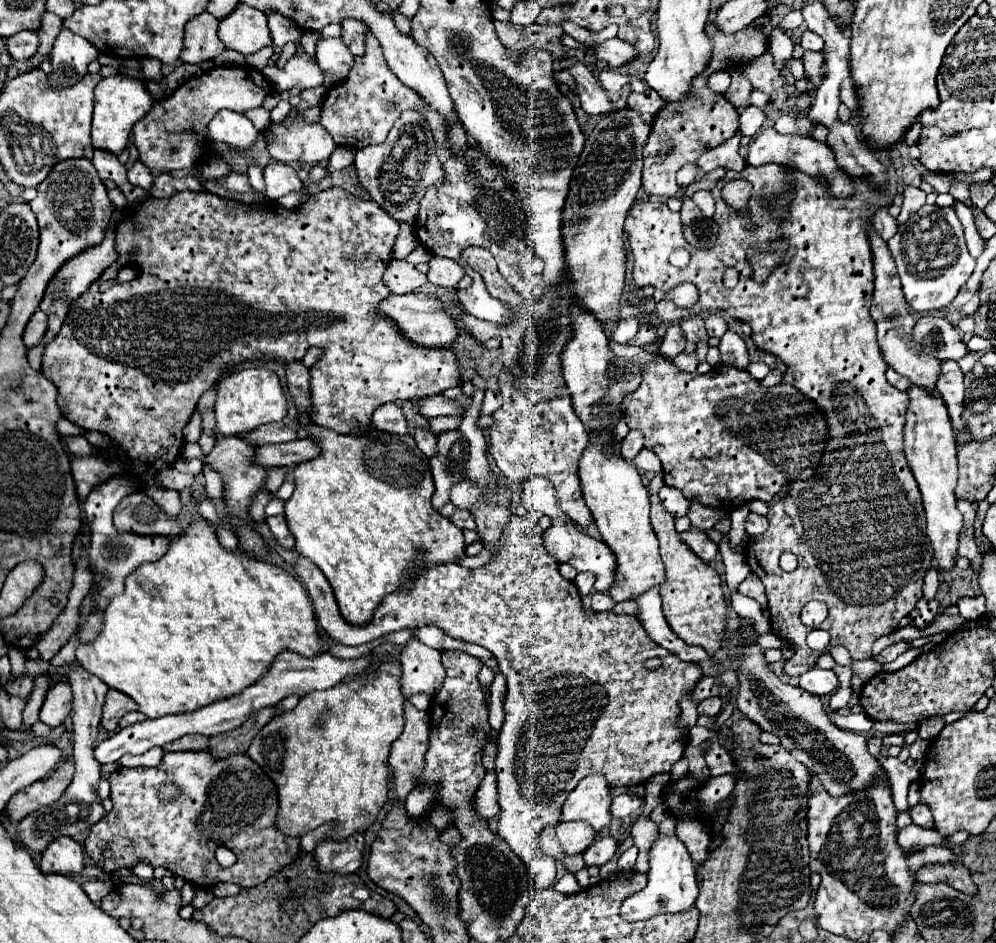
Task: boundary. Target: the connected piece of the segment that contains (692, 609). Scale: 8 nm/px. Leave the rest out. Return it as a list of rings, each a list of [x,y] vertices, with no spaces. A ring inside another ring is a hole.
[[[652,499],[650,521],[660,541],[660,555],[666,569],[664,583],[658,587],[666,621],[684,643],[700,645],[708,653],[714,653],[722,643],[722,633],[726,631],[726,601],[720,587],[720,577],[710,565],[698,559],[698,555],[694,555],[694,551],[690,551],[688,545],[682,543],[680,533],[674,529],[672,513],[668,513],[658,499]],[[670,561],[676,561],[676,563],[670,563]]]

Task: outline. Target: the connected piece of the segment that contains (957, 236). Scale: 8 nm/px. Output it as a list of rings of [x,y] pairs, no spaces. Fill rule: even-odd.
[[[954,207],[936,209],[926,217],[908,219],[888,241],[888,249],[898,267],[906,301],[916,311],[948,307],[976,267],[976,261],[966,249],[964,233]]]

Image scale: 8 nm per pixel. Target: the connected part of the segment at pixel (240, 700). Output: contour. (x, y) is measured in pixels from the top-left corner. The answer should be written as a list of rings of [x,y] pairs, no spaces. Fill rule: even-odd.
[[[286,649],[284,653],[276,655],[274,663],[268,667],[268,671],[262,675],[262,679],[258,679],[258,683],[246,687],[242,693],[232,695],[228,699],[220,699],[216,703],[210,703],[202,709],[196,709],[192,713],[182,713],[182,715],[166,715],[166,717],[158,717],[158,719],[146,719],[142,723],[130,725],[120,729],[114,737],[104,739],[102,743],[98,743],[94,757],[104,765],[104,763],[116,763],[124,753],[132,753],[132,755],[140,755],[152,747],[164,747],[166,743],[172,743],[176,739],[180,739],[182,735],[190,735],[190,733],[200,733],[206,737],[218,735],[218,733],[226,733],[226,731],[234,731],[236,727],[240,727],[254,711],[266,707],[266,705],[276,705],[280,703],[284,697],[296,693],[296,695],[306,695],[314,689],[328,689],[334,687],[336,683],[344,681],[346,677],[358,675],[362,671],[366,671],[368,667],[368,659],[336,659],[328,653],[322,653],[318,657],[318,661],[308,661],[302,655]]]

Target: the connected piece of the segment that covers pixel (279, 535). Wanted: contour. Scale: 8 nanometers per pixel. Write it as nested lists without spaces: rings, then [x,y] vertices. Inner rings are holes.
[[[284,515],[268,517],[268,519],[266,519],[266,523],[268,523],[268,527],[270,527],[270,531],[272,531],[274,539],[276,539],[282,547],[286,547],[286,549],[292,549],[292,547],[294,547],[294,537],[292,537],[292,533],[290,533],[288,525],[286,525]]]

